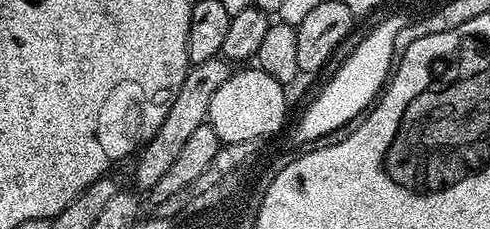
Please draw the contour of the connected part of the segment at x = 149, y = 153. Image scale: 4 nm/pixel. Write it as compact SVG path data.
M222 58L200 62L187 70L184 83L180 85L180 90L176 90L176 98L172 102L172 106L168 106L168 114L164 118L164 122L160 122L160 130L156 130L153 138L142 145L140 153L137 155L138 165L133 165L132 168L133 183L136 182L142 187L142 190L147 190L156 182L160 182L160 178L164 178L165 172L171 168L172 162L180 154L184 141L201 124L207 123L212 94L216 94L216 90L220 90L220 86L224 86L224 82L231 75L231 65Z

